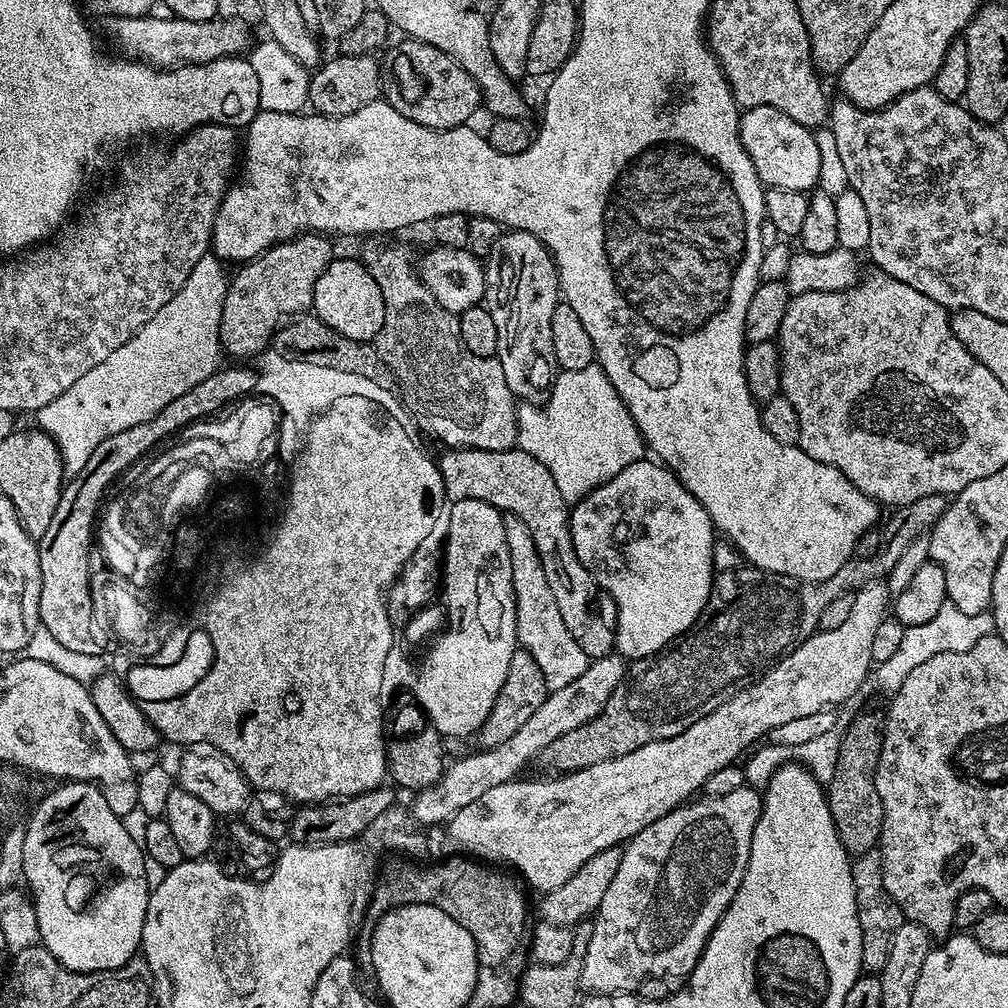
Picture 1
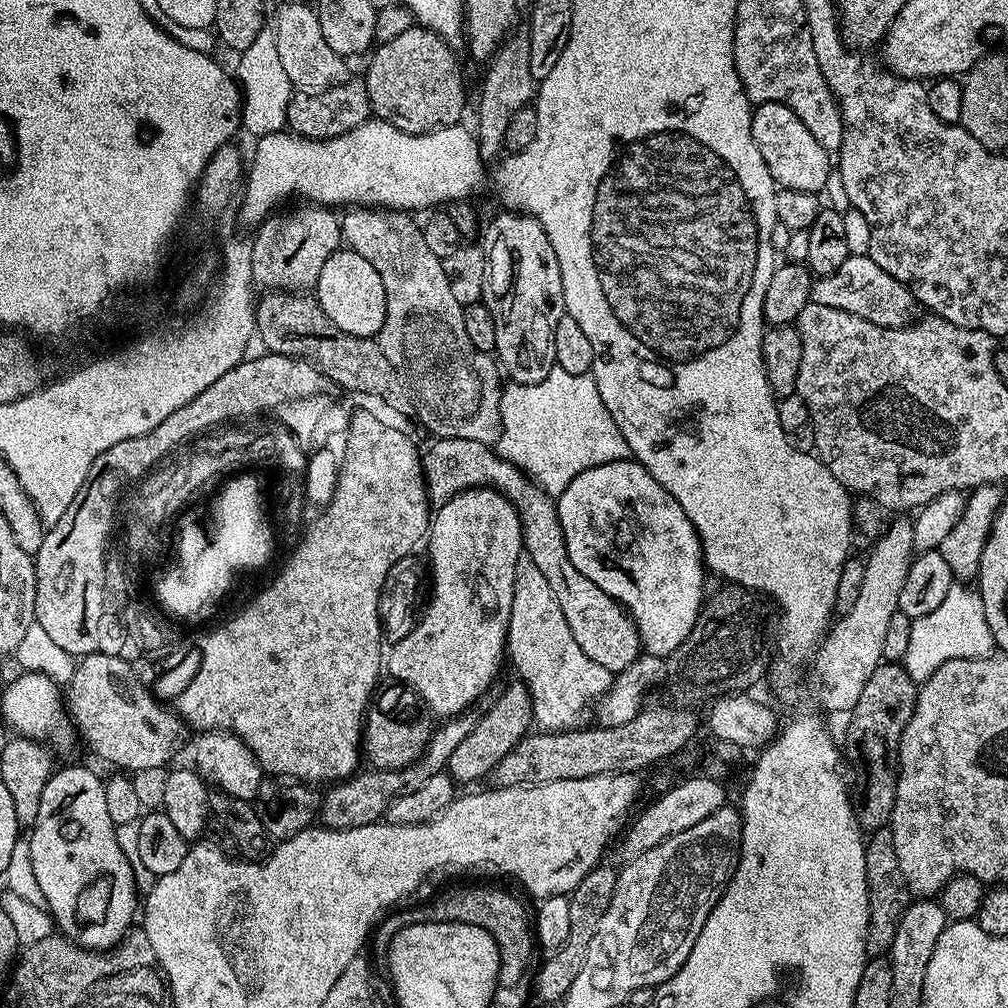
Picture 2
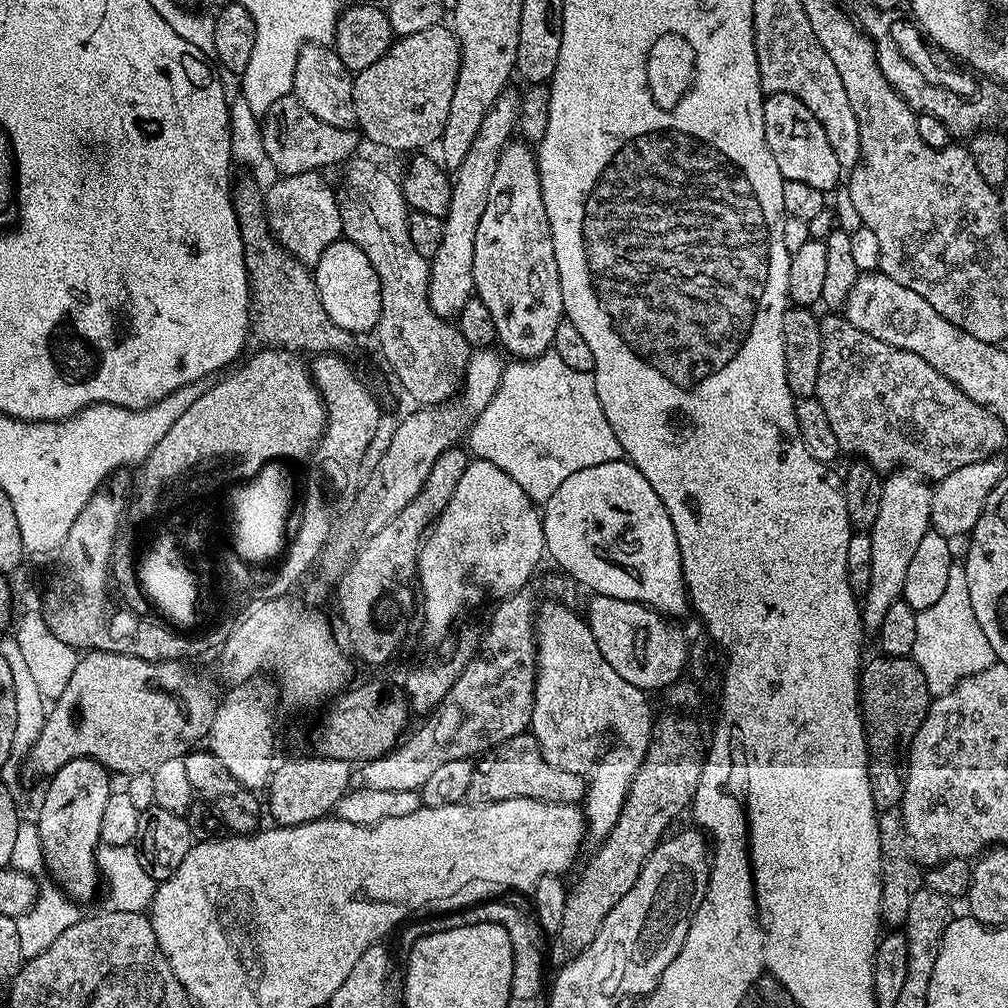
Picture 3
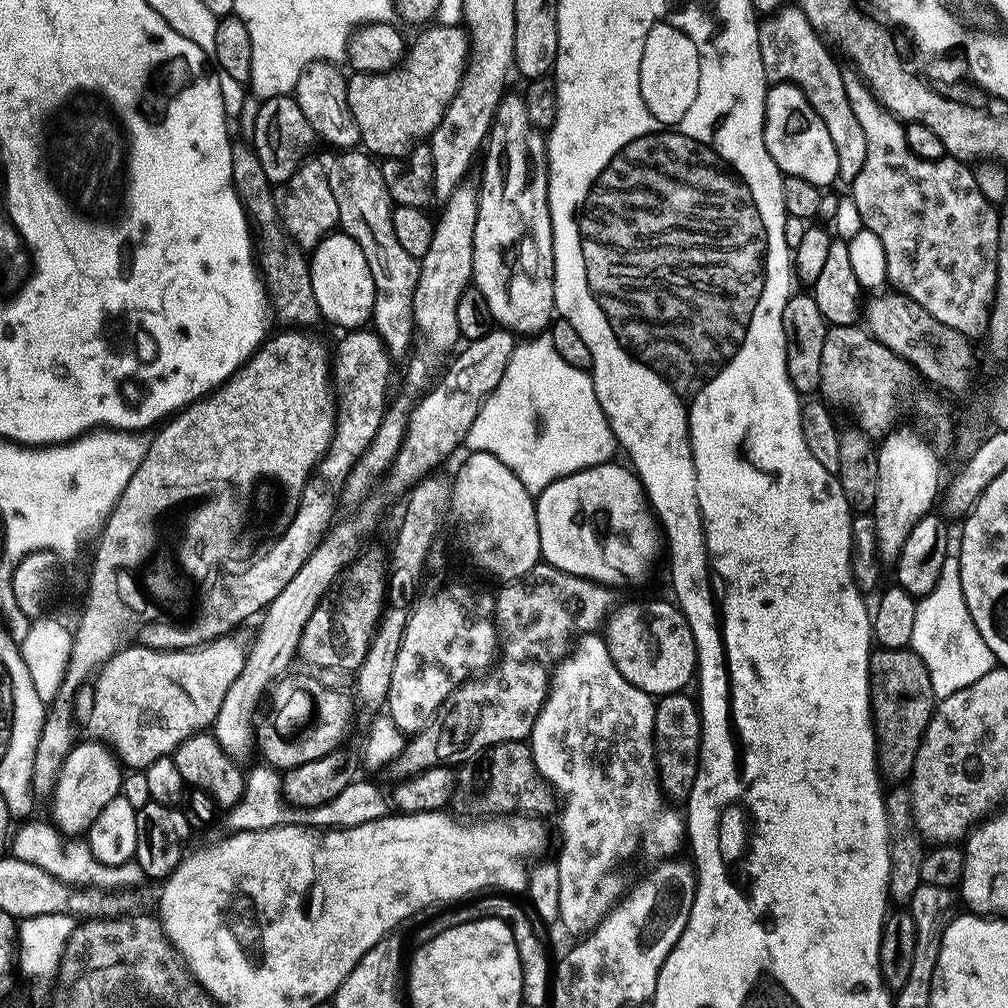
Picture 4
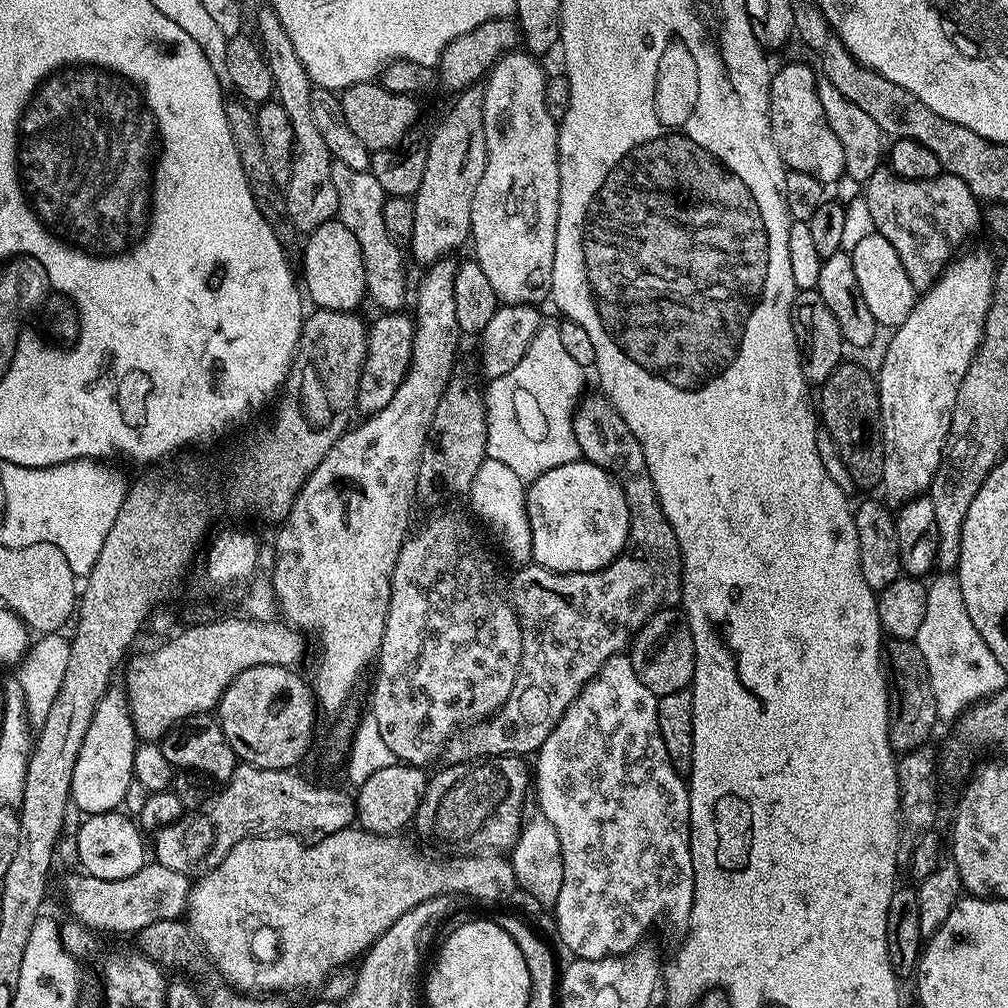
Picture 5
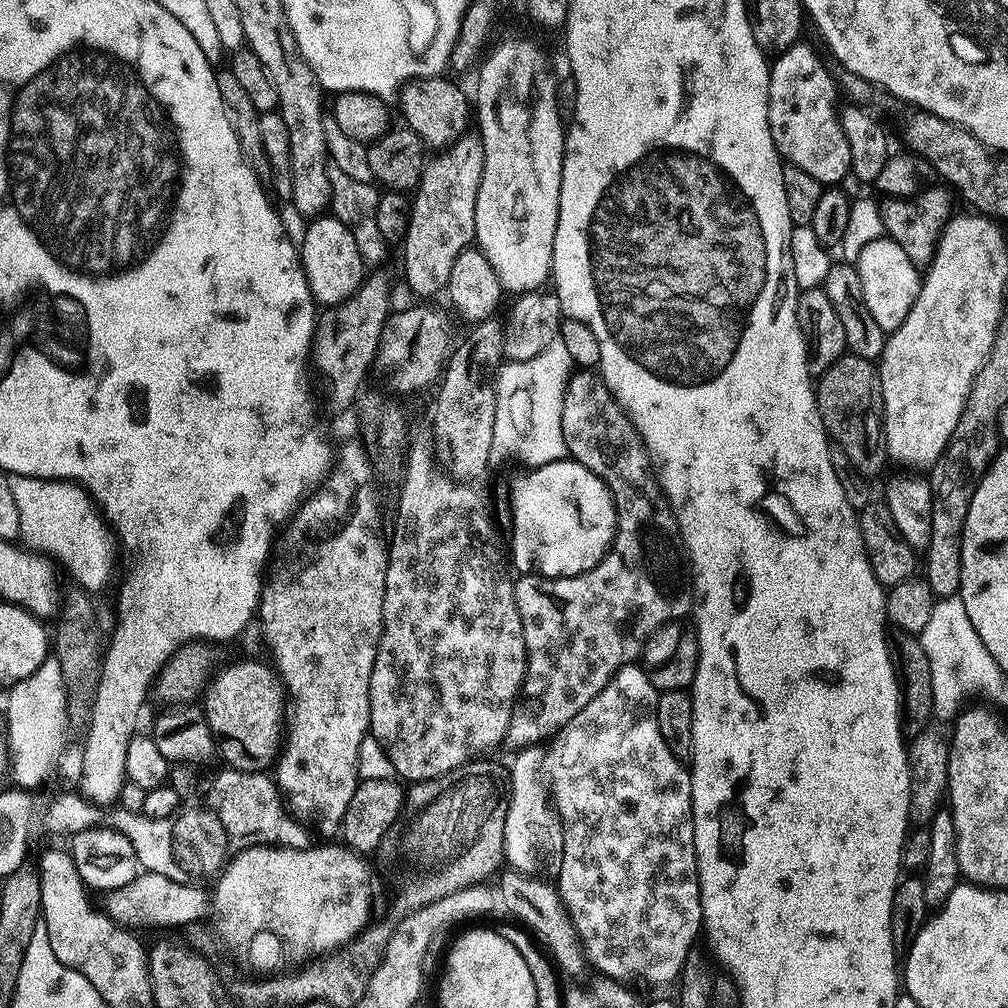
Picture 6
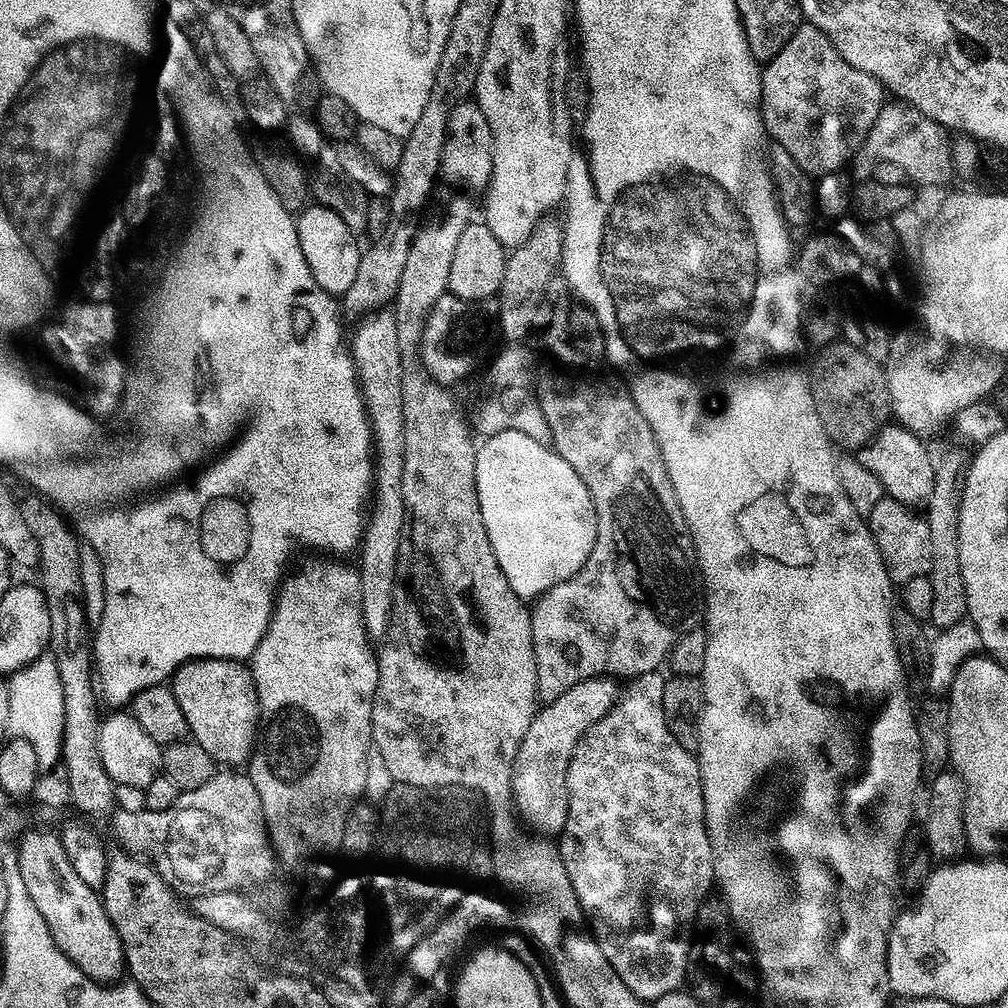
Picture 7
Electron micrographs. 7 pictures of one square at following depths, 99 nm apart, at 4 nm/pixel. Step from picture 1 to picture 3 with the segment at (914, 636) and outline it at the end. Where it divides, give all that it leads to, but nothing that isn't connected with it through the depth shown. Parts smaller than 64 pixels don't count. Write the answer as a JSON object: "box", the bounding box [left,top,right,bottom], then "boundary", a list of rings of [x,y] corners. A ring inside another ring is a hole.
{"box":[911,559,997,698],"boundary":[[[953,559],[950,579],[938,602],[926,610],[917,612],[918,638],[914,638],[911,659],[926,678],[929,697],[935,698],[951,690],[959,680],[986,670],[997,663],[990,638],[982,634],[978,618],[974,618],[974,606],[970,606],[970,586],[966,586],[966,570],[963,559]]]}

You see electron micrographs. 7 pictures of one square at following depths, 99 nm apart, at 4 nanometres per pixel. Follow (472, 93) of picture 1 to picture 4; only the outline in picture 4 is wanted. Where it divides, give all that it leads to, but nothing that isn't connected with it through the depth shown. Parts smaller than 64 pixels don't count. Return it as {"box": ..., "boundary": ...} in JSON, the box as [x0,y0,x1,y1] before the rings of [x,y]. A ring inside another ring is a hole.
{"box":[347,23,470,158],"boundary":[[[435,23],[434,28],[427,27],[424,33],[417,38],[416,41],[411,41],[410,47],[407,49],[406,55],[399,67],[388,72],[382,73],[364,73],[353,71],[347,77],[348,82],[348,105],[350,106],[350,114],[354,114],[354,122],[358,122],[358,134],[360,135],[360,144],[373,157],[376,158],[399,158],[408,155],[412,151],[417,142],[423,141],[425,138],[431,137],[433,130],[438,126],[438,122],[442,122],[442,118],[446,114],[446,110],[450,106],[450,102],[454,98],[454,94],[458,94],[458,86],[464,77],[464,71],[468,65],[468,54],[470,51],[470,39],[467,31],[460,24],[441,24]]]}

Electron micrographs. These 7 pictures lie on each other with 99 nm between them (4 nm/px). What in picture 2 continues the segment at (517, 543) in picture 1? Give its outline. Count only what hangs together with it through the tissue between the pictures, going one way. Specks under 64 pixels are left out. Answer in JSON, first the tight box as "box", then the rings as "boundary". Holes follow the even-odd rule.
{"box":[506,554,614,732],"boundary":[[[522,554],[514,566],[514,598],[508,623],[508,643],[506,656],[516,667],[516,672],[523,684],[528,687],[532,696],[532,719],[537,725],[541,724],[544,732],[563,732],[577,727],[576,724],[584,711],[595,705],[600,697],[607,692],[614,679],[613,673],[606,671],[598,662],[586,658],[582,654],[578,642],[574,642],[574,634],[570,634],[570,626],[562,615],[562,606],[558,606],[558,598],[554,598],[554,590],[550,590],[550,582],[546,582],[542,570],[534,566],[527,554]]]}

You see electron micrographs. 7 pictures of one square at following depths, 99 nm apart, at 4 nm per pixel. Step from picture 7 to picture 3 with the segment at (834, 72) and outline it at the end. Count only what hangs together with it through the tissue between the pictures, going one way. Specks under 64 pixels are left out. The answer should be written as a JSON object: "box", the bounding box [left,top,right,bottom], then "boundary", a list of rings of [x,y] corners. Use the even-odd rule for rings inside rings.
{"box":[762,92,842,190],"boundary":[[[774,92],[765,95],[762,126],[766,146],[770,146],[770,154],[774,154],[774,162],[778,162],[778,170],[784,180],[810,182],[810,186],[825,190],[837,187],[836,179],[842,176],[838,154],[834,154],[818,118],[814,118],[814,114],[810,114],[810,110],[806,110],[806,106],[794,98],[794,94]]]}

